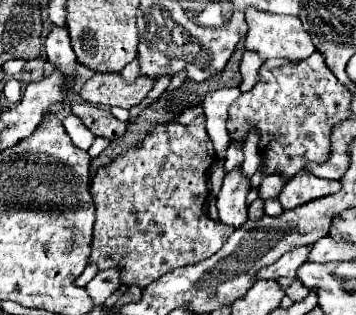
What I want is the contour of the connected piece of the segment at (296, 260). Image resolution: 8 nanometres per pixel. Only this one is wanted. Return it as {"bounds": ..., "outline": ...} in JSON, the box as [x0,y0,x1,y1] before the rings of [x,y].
{"bounds":[256,245,312,279],"outline":[[[306,245],[306,247],[298,247],[298,249],[292,249],[292,251],[284,253],[284,255],[280,257],[280,261],[264,267],[256,277],[258,277],[258,279],[296,277],[296,269],[298,269],[304,261],[308,261],[310,249],[312,249],[312,245]]]}

